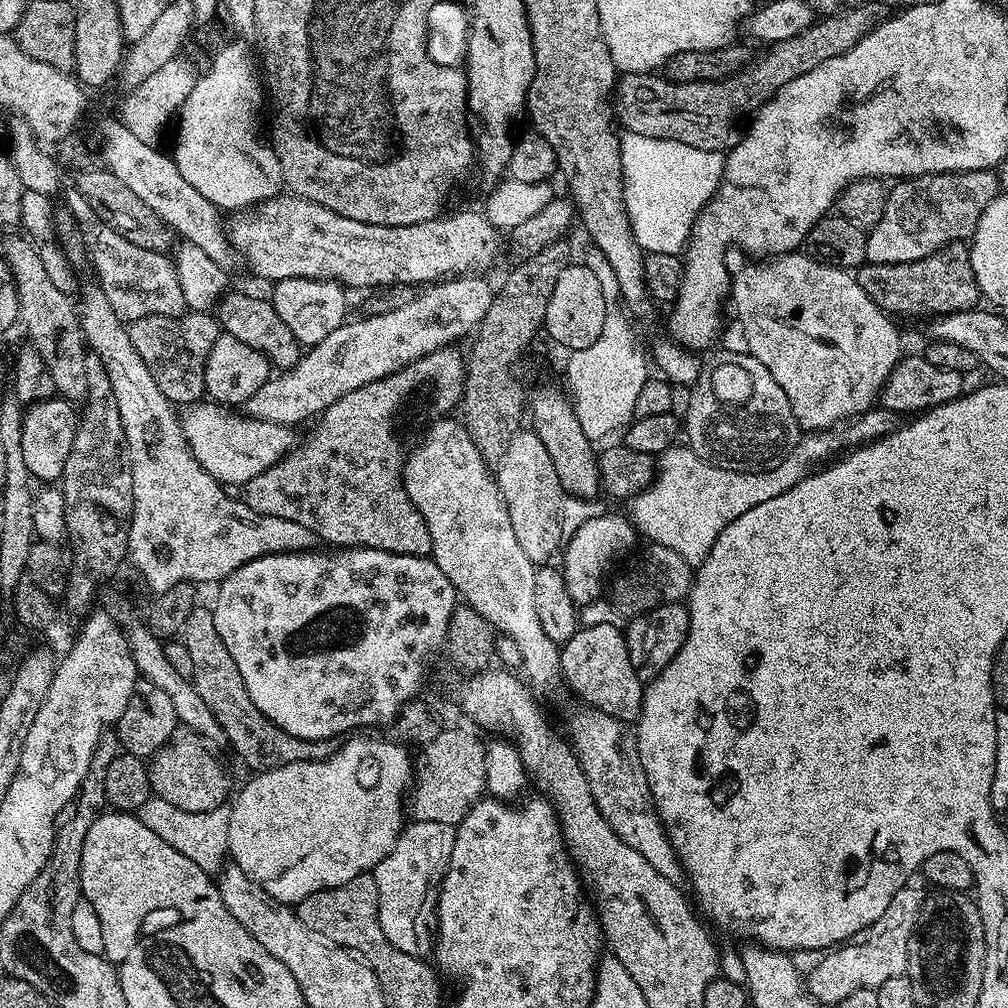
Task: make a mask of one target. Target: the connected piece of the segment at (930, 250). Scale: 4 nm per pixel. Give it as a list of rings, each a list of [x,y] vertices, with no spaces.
[[[995,171],[935,172],[910,176],[891,185],[882,218],[867,233],[866,261],[869,264],[901,264],[914,262],[934,254],[947,244],[964,242],[976,231],[978,222],[1001,191]]]

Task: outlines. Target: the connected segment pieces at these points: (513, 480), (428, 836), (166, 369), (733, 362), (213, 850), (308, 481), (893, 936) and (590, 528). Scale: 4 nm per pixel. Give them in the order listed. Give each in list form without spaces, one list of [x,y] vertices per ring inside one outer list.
[[[521,430],[510,438],[510,446],[506,446],[506,454],[495,465],[494,481],[500,488],[500,493],[504,498],[506,510],[509,511],[511,525],[514,526],[514,535],[522,545],[522,551],[526,558],[530,558],[533,564],[540,566],[552,555],[559,553],[562,548],[562,541],[565,539],[560,521],[560,507],[564,501],[566,493],[559,484],[557,471],[554,470],[554,462],[550,460],[550,453],[542,444],[539,434],[533,430]]]
[[[413,819],[394,842],[394,850],[390,850],[390,854],[386,854],[386,858],[382,858],[382,862],[378,862],[374,869],[378,886],[378,922],[382,926],[382,934],[386,934],[386,938],[398,950],[402,950],[402,954],[424,958],[433,951],[436,893],[448,872],[450,854],[454,854],[455,837],[455,827],[446,822]]]
[[[192,310],[180,316],[148,315],[129,323],[127,329],[134,350],[141,355],[142,362],[158,385],[158,390],[165,394],[168,401],[180,406],[188,406],[197,403],[203,397],[205,360],[209,357],[210,347],[220,335],[219,323],[211,313]]]
[[[717,351],[717,356],[703,361],[695,384],[691,385],[688,396],[688,409],[682,412],[682,432],[688,440],[687,447],[698,453],[702,460],[715,468],[725,468],[731,472],[761,472],[770,470],[794,450],[800,441],[802,429],[790,410],[790,398],[782,394],[782,386],[774,382],[774,374],[758,362],[748,352],[730,353]]]
[[[151,796],[136,813],[142,824],[169,843],[180,854],[190,858],[203,872],[216,874],[228,856],[228,808],[221,806],[206,811],[186,811],[170,805],[166,799]]]
[[[456,346],[440,348],[378,382],[370,382],[338,398],[338,402],[320,413],[311,425],[312,433],[304,441],[301,439],[276,464],[243,485],[244,503],[258,514],[287,518],[289,522],[298,522],[298,526],[306,526],[306,530],[314,533],[323,543],[325,540],[328,546],[373,548],[394,554],[431,557],[430,530],[404,485],[406,449],[400,445],[400,427],[411,416],[424,426],[459,409],[464,396],[466,360],[462,352],[460,356],[458,349]]]
[[[905,886],[890,898],[890,906],[873,922],[871,937],[862,945],[845,942],[819,957],[820,961],[806,972],[808,992],[821,1006],[835,1006],[842,998],[854,994],[854,990],[877,988],[886,978],[898,978],[908,971],[908,947],[918,914],[924,905],[925,889]]]
[[[603,514],[591,516],[586,522],[582,522],[582,526],[578,526],[574,535],[567,537],[562,548],[562,557],[564,556],[562,571],[566,590],[577,606],[593,604],[595,600],[601,599],[603,592],[600,591],[603,588],[605,591],[606,588],[604,575],[608,571],[609,573],[613,571],[612,563],[619,556],[627,557],[633,551],[632,543],[635,540],[638,540],[638,533],[625,515],[622,517],[603,516]]]

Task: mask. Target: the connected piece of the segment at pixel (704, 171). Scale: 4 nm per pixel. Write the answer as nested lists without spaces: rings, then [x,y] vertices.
[[[621,131],[619,138],[621,174],[624,179],[624,213],[628,215],[638,246],[645,253],[657,252],[671,256],[683,253],[688,237],[692,234],[696,216],[708,205],[720,179],[724,177],[725,155],[686,146],[678,140],[646,138],[646,134]]]

